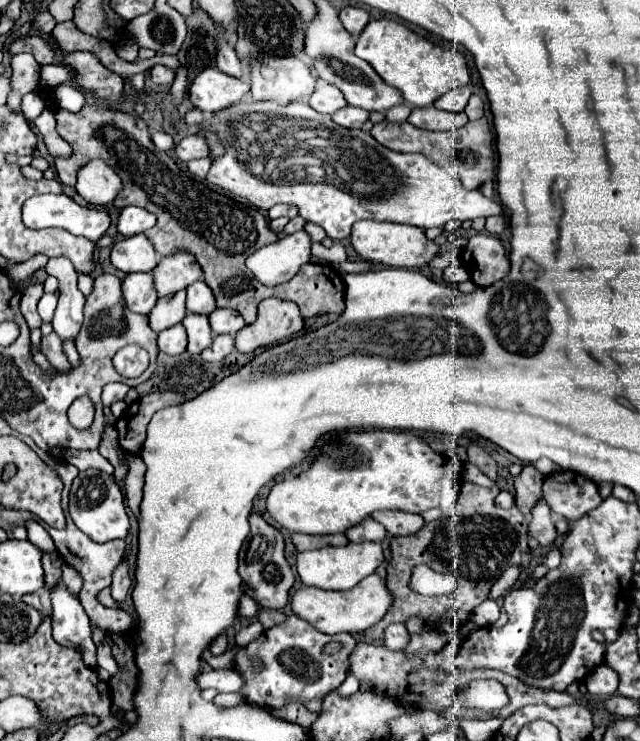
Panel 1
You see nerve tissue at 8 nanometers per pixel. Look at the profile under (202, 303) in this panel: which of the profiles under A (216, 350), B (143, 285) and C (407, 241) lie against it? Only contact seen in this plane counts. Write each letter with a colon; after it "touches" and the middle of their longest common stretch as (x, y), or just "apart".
A: apart
B: apart
C: apart

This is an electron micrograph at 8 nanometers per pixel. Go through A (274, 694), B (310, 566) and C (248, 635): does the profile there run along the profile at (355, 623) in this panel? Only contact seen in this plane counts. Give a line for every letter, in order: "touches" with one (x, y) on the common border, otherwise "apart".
A: touches (320, 630)
B: touches (338, 590)
C: apart

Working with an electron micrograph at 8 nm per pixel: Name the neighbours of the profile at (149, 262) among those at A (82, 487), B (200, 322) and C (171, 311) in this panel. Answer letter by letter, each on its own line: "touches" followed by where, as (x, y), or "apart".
A: apart
B: apart
C: apart

